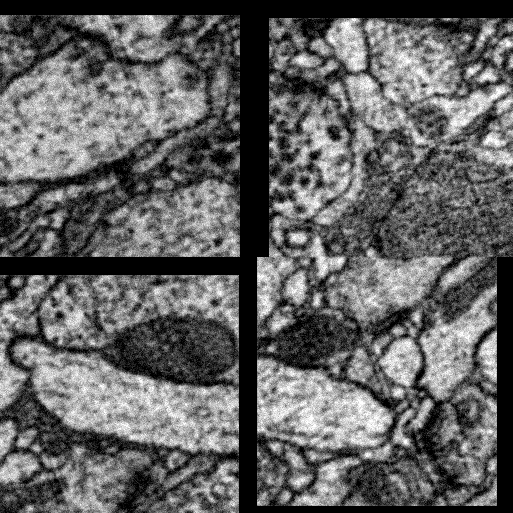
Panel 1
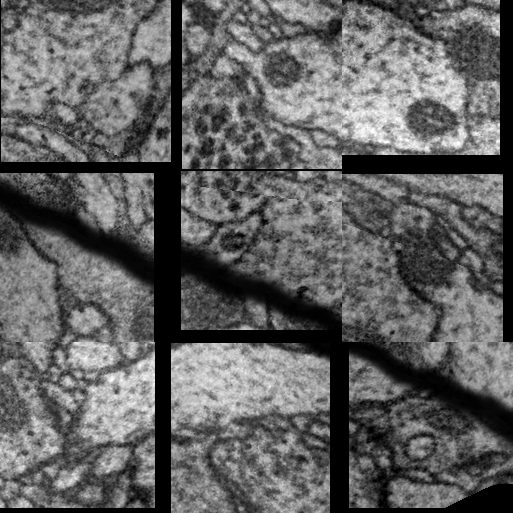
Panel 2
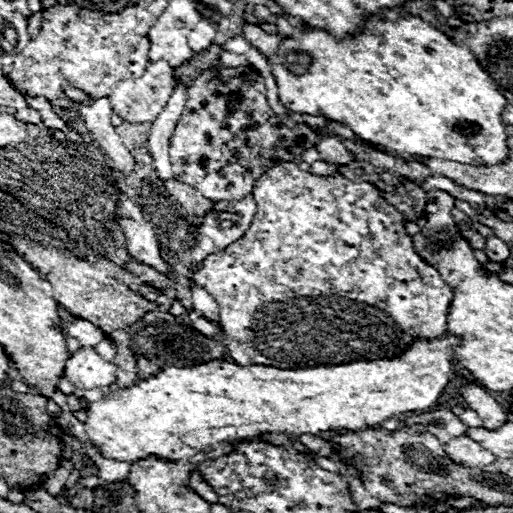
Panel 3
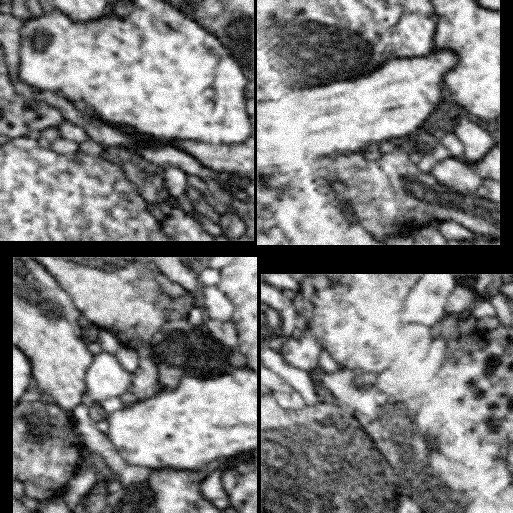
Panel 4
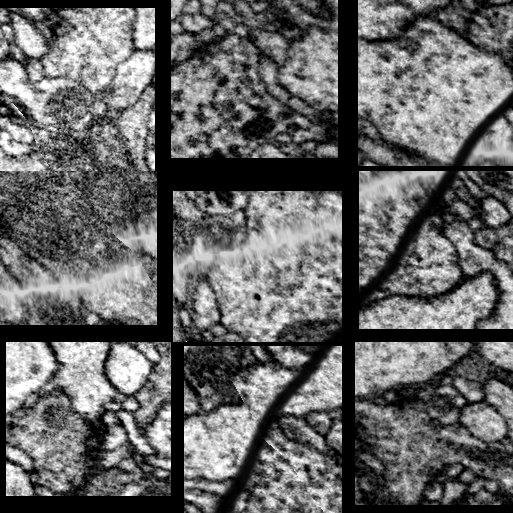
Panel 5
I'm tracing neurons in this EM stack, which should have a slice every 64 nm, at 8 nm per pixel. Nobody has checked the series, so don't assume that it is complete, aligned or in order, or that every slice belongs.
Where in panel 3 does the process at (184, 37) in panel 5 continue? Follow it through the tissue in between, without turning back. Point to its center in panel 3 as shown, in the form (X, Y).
(159, 136)

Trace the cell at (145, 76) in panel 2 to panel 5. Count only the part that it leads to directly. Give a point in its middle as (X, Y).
(133, 77)

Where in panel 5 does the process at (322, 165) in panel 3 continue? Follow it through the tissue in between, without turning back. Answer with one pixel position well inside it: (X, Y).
(329, 150)

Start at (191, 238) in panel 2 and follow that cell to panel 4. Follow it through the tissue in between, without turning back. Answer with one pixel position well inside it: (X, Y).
(455, 474)

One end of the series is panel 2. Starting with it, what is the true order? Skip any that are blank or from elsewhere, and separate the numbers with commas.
2, 3, 4, 1, 5

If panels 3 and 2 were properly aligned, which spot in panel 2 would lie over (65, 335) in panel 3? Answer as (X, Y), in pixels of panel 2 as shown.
(68, 324)

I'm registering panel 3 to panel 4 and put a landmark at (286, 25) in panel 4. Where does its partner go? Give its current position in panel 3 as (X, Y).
(304, 301)

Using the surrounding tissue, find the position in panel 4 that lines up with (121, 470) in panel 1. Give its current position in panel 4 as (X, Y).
(355, 176)

